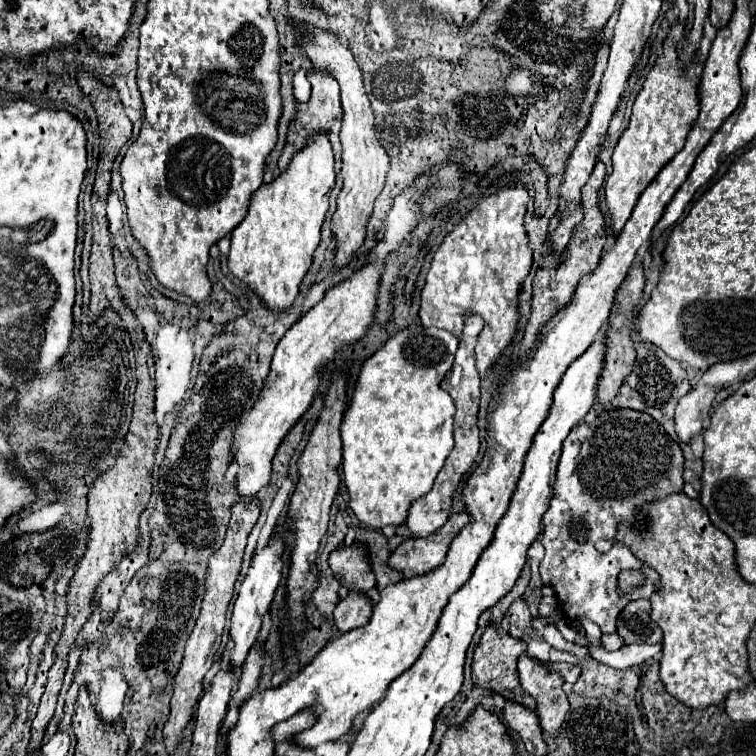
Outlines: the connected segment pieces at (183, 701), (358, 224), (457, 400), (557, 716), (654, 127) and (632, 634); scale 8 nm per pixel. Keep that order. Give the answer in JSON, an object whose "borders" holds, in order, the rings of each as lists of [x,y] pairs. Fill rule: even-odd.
{"borders":[[[[246,499],[246,501],[234,503],[232,517],[230,517],[230,523],[228,523],[228,531],[226,531],[226,537],[224,537],[224,545],[210,557],[208,577],[206,577],[206,595],[204,595],[204,601],[202,601],[202,611],[200,611],[200,617],[196,621],[194,631],[190,633],[190,637],[186,641],[184,659],[182,659],[182,665],[180,665],[176,677],[174,677],[172,711],[170,711],[170,717],[168,717],[166,725],[164,725],[164,743],[166,743],[170,753],[176,751],[182,729],[192,719],[192,709],[194,709],[194,705],[198,703],[198,699],[202,695],[202,679],[204,679],[206,671],[212,667],[214,655],[216,655],[216,651],[220,647],[222,629],[224,629],[224,623],[226,623],[226,609],[228,609],[228,603],[232,599],[234,583],[236,583],[238,573],[240,573],[242,555],[244,555],[244,547],[246,547],[246,537],[250,535],[258,515],[260,515],[258,501]]],[[[312,29],[312,33],[304,35],[302,39],[304,39],[302,49],[310,57],[312,65],[320,71],[328,71],[330,75],[334,75],[338,85],[340,85],[340,101],[342,101],[342,111],[344,111],[342,133],[340,133],[342,163],[344,163],[342,165],[344,187],[338,193],[336,211],[332,215],[332,235],[336,239],[334,267],[340,271],[342,267],[346,267],[352,261],[354,253],[364,243],[366,225],[368,225],[368,219],[372,215],[372,205],[384,187],[390,163],[388,163],[388,155],[386,155],[384,147],[376,141],[372,107],[370,107],[370,101],[368,101],[366,91],[364,91],[360,67],[354,61],[350,49],[344,47],[338,37],[334,37],[328,31],[322,31],[322,29]]],[[[468,315],[464,319],[464,331],[460,335],[460,343],[458,343],[458,351],[456,351],[456,359],[454,363],[462,367],[462,381],[458,383],[458,387],[448,387],[444,385],[444,389],[450,391],[452,399],[454,399],[454,405],[456,405],[456,417],[454,417],[454,449],[450,451],[450,455],[446,457],[446,463],[444,467],[440,469],[440,473],[436,475],[436,481],[434,481],[434,487],[424,495],[420,497],[418,501],[412,503],[410,507],[410,515],[408,515],[408,521],[406,525],[410,527],[410,531],[416,535],[416,537],[428,537],[432,535],[434,531],[438,531],[448,515],[450,515],[450,505],[452,505],[452,495],[462,479],[462,475],[472,467],[476,455],[478,455],[478,449],[480,449],[480,435],[478,435],[478,401],[480,401],[480,377],[478,377],[478,371],[476,371],[476,365],[474,365],[474,347],[476,347],[476,341],[478,341],[478,333],[482,331],[482,325],[484,321],[478,317],[478,315]]],[[[520,655],[518,675],[524,691],[530,693],[538,703],[538,711],[540,711],[538,717],[542,731],[554,735],[570,709],[568,697],[562,689],[564,685],[562,675],[556,671],[548,671],[542,663],[538,663],[528,655]]],[[[674,23],[664,39],[662,53],[658,55],[654,67],[650,69],[642,85],[642,91],[636,95],[630,125],[614,149],[614,171],[606,181],[606,201],[614,233],[622,231],[640,193],[652,183],[658,171],[684,147],[686,135],[698,119],[698,75],[694,73],[696,61],[690,63],[690,71],[682,71],[676,51],[680,39],[682,23]]],[[[638,599],[624,607],[624,611],[618,615],[618,635],[622,637],[624,645],[630,643],[660,643],[662,631],[660,627],[650,619],[650,601]]]]}

